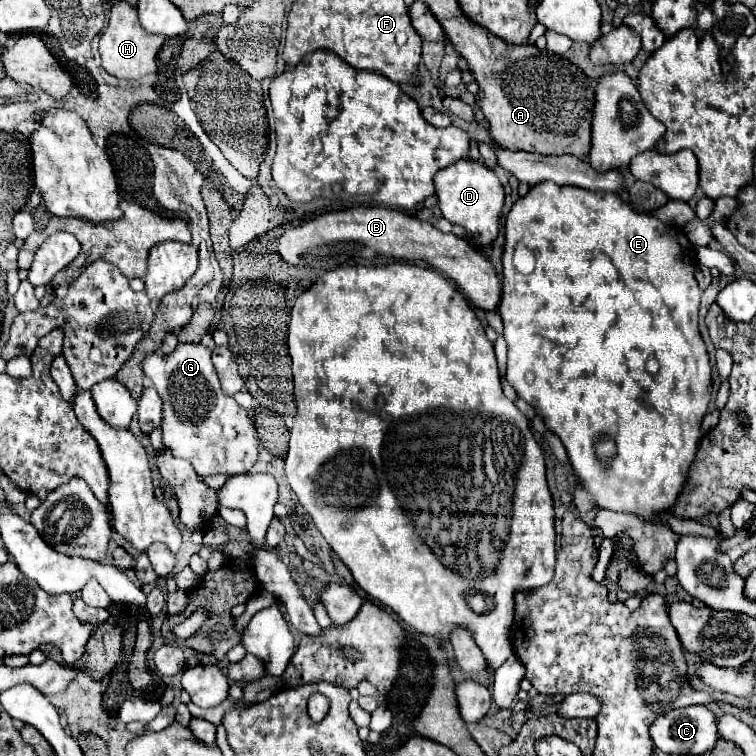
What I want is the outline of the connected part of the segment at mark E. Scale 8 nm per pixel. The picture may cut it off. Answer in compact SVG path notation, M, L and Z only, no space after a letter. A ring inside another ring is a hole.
M543 181L543 183L535 185L535 187L531 187L531 191L529 191L525 197L521 197L521 199L513 205L513 209L509 211L509 215L507 215L507 225L505 225L505 227L507 227L507 231L505 231L505 237L507 237L507 239L505 239L505 251L503 251L503 299L501 299L501 305L499 305L499 313L501 313L503 325L505 325L505 333L503 333L503 335L505 335L505 341L507 341L507 381L509 381L509 385L515 389L515 393L517 393L521 399L525 399L533 409L537 409L539 417L545 421L545 425L549 427L549 431L553 431L553 433L561 439L561 443L565 445L569 463L571 463L571 467L573 467L573 475L575 475L577 485L579 485L579 487L575 489L575 493L573 493L573 503L575 503L575 507L577 507L581 513L587 513L587 511L591 511L591 507L597 507L597 509L611 509L611 511L619 511L619 513L633 513L633 515L637 515L637 517L643 519L643 521L653 521L653 519L657 519L659 515L663 515L663 513L667 513L667 511L671 511L671 509L675 507L675 501L677 501L679 493L683 491L683 485L685 485L685 481L687 481L687 471L689 471L689 467L691 467L691 463L693 463L693 459L695 459L699 441L701 441L701 437L703 437L703 433L701 433L701 421L703 421L703 417L705 417L705 413L707 413L707 409L709 409L709 403L711 403L711 399L713 399L713 391L711 391L711 385L713 385L713 381L711 381L711 363L709 363L707 347L705 347L705 343L703 343L703 339L701 339L701 335L699 335L699 325L697 325L697 311L699 311L701 289L697 287L697 281L695 281L695 277L693 277L695 247L687 241L687 237L683 235L681 229L669 227L669 225L665 225L665 229L663 229L663 223L661 223L659 219L655 219L655 217L651 217L651 215L637 213L629 203L621 201L615 193L587 191L587 189L581 189L581 187L559 187L559 185L555 185L553 181ZM517 243L523 243L527 249L531 249L531 251L535 253L537 267L535 267L535 271L533 271L531 275L521 275L521 273L513 267L513 251L515 251ZM649 357L655 357L655 359L661 363L661 369L659 369L657 375L649 375L649 373L645 371L645 361L647 361ZM605 441L613 441L613 445L615 445L611 455L603 455L603 453L599 451L599 445L603 445Z

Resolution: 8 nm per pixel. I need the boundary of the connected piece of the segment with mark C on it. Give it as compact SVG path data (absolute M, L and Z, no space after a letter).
M693 705L683 709L673 709L665 715L659 715L651 725L651 739L657 749L669 755L703 755L715 747L719 741L717 717L705 705Z

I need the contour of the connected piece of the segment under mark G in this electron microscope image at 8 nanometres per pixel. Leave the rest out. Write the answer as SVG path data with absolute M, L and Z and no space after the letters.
M179 343L175 353L171 355L163 355L163 353L149 355L143 361L143 371L147 381L163 397L163 423L161 423L163 445L171 449L175 457L187 459L201 477L219 475L219 473L239 475L239 473L249 473L253 469L257 461L257 447L259 447L253 419L243 407L235 403L233 397L221 391L209 347L205 347L203 343Z

